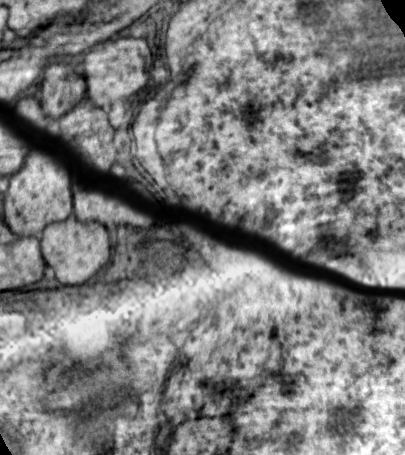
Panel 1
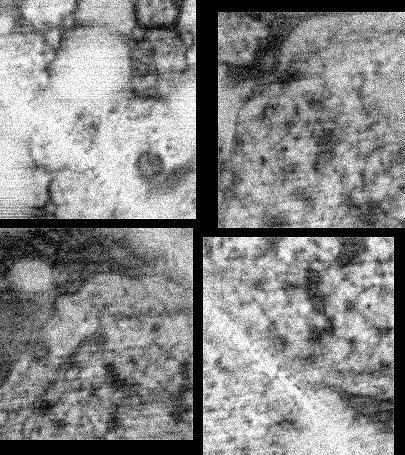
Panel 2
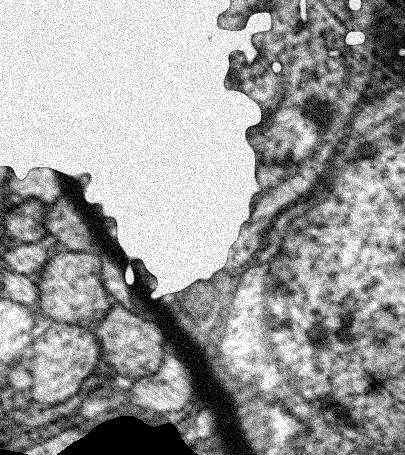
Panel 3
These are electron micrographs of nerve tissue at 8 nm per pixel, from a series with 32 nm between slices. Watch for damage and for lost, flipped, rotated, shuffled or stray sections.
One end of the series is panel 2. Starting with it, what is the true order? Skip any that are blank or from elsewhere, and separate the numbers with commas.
2, 1, 3

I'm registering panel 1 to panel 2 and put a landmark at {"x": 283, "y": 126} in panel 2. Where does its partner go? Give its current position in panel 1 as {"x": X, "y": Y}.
{"x": 203, "y": 123}

